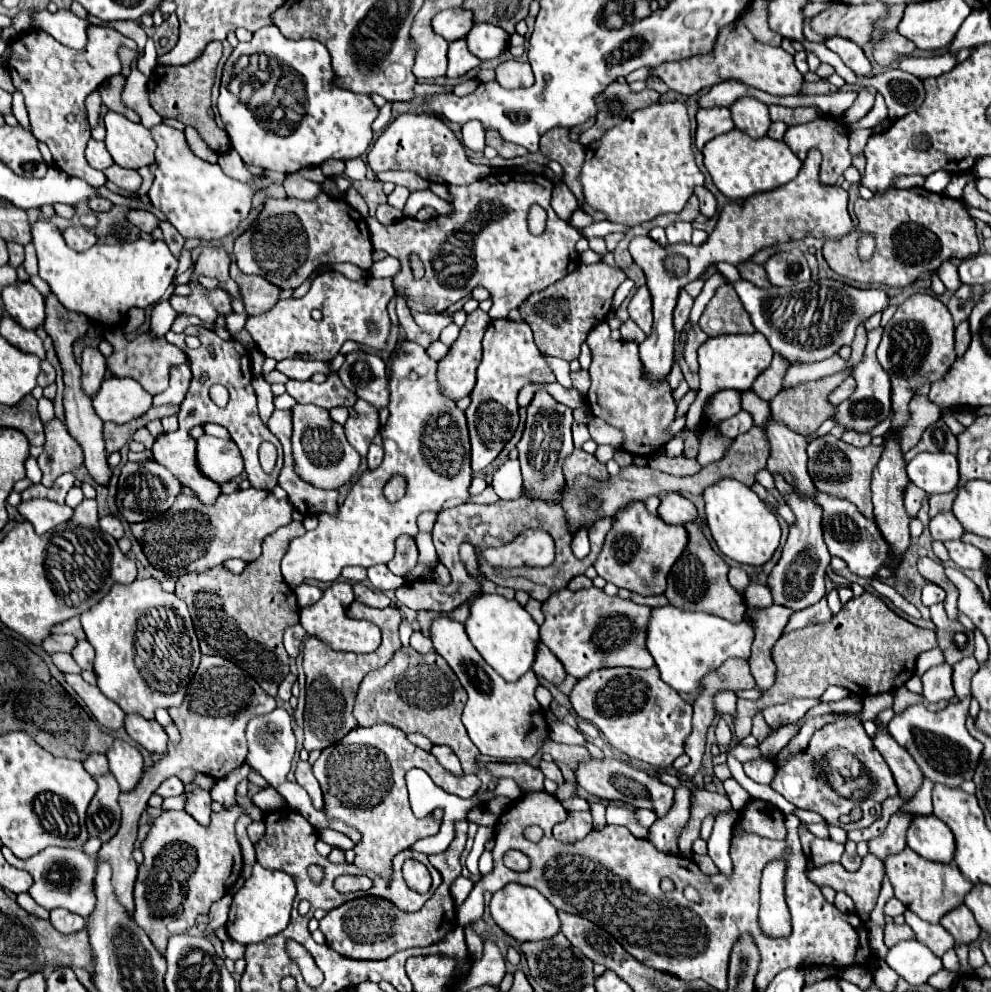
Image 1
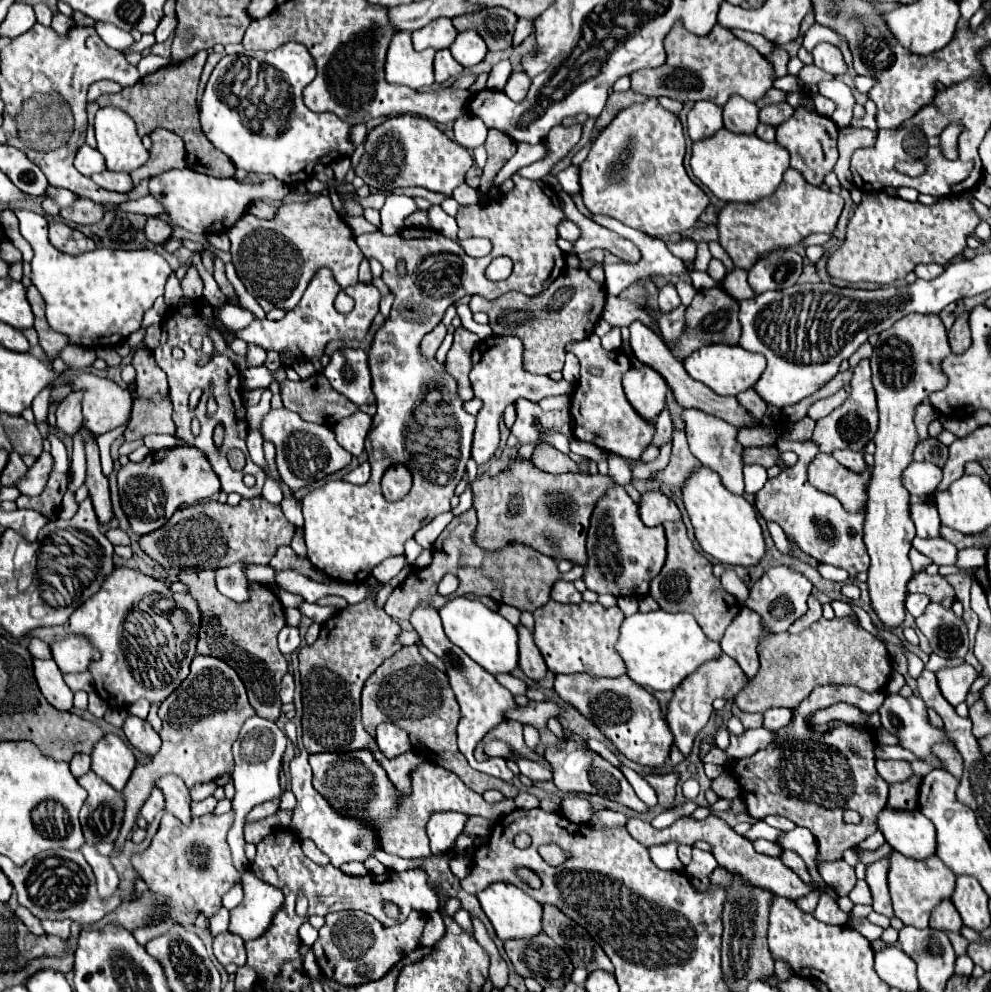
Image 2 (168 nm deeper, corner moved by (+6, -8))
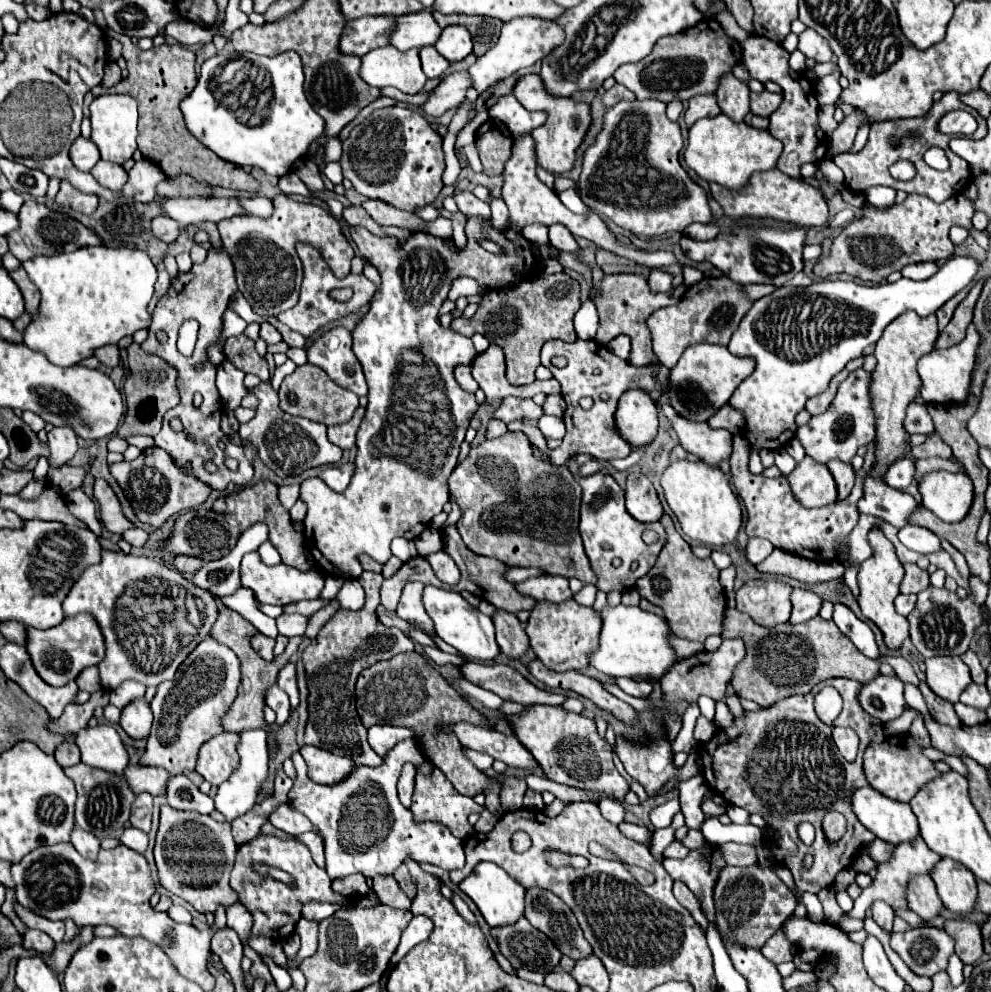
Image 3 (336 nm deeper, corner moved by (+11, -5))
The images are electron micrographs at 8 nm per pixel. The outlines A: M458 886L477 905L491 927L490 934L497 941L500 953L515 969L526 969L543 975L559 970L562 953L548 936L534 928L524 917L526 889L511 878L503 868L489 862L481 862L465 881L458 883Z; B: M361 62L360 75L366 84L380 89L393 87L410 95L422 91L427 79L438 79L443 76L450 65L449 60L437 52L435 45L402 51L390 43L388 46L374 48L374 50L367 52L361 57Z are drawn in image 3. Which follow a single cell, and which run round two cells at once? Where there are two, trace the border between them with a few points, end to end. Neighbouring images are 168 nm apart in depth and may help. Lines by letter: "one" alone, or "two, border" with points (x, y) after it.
A: two, border (523, 917), (505, 926), (491, 927)
B: two, border (419, 49), (418, 55), (422, 72), (427, 78)

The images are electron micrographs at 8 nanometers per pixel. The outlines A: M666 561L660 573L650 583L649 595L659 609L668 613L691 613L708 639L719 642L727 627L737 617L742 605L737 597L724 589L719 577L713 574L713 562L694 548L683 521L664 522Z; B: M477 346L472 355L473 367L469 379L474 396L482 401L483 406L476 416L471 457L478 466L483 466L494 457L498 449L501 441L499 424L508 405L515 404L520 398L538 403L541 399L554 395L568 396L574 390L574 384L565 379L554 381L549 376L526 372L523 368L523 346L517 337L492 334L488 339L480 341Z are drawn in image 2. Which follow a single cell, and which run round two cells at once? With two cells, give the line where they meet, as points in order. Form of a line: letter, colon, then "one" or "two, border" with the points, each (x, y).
A: one
B: one

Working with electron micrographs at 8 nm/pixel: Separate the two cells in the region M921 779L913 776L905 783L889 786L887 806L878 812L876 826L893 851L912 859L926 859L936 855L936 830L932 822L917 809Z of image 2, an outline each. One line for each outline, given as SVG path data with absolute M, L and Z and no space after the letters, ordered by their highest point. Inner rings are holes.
M913 776L905 783L889 786L887 806L899 810L917 809L920 782L920 778Z
M890 806L878 812L878 831L893 851L912 859L936 855L936 830L919 809L899 810Z

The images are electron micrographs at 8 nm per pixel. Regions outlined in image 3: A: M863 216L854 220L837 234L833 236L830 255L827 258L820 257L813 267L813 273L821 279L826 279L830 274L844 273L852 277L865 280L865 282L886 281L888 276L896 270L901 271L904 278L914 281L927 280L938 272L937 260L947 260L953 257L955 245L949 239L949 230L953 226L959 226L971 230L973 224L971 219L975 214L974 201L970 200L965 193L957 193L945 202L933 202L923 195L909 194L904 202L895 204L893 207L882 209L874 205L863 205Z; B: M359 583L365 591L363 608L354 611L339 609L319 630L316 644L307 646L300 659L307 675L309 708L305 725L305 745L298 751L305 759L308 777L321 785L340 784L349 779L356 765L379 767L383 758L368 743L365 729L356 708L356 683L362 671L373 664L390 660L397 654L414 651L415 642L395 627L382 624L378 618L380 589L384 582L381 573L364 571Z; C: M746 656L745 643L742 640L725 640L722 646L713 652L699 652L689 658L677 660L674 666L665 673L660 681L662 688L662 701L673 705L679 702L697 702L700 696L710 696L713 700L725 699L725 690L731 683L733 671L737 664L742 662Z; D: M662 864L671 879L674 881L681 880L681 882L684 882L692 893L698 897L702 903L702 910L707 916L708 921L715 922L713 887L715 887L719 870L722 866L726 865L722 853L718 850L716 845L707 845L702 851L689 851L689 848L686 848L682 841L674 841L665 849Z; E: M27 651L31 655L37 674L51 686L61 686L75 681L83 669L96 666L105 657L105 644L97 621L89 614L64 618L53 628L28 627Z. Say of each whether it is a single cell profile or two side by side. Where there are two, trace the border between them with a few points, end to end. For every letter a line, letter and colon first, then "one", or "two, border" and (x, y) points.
A: two, border (935, 262), (930, 260), (916, 261), (903, 266), (899, 270)
B: two, border (305, 745), (316, 745), (336, 755), (348, 756), (355, 765)
C: one
D: two, border (689, 851), (687, 855), (681, 858), (664, 858)
E: one

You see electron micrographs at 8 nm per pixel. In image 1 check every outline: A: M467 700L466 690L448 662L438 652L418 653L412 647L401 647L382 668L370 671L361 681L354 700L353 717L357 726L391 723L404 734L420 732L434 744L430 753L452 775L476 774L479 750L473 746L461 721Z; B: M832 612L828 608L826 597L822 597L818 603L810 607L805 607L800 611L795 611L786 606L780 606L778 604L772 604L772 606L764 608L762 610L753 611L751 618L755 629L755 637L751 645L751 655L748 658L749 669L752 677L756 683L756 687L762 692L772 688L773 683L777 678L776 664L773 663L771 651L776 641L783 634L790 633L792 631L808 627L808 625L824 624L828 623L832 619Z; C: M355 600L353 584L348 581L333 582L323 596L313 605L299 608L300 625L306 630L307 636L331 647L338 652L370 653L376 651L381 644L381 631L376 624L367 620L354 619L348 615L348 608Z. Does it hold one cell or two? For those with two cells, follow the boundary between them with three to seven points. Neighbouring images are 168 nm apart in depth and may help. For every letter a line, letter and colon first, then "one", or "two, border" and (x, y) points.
A: two, border (434, 746), (436, 744), (447, 744), (455, 752), (464, 773)
B: two, border (795, 612), (787, 620), (782, 630), (783, 633)
C: one

